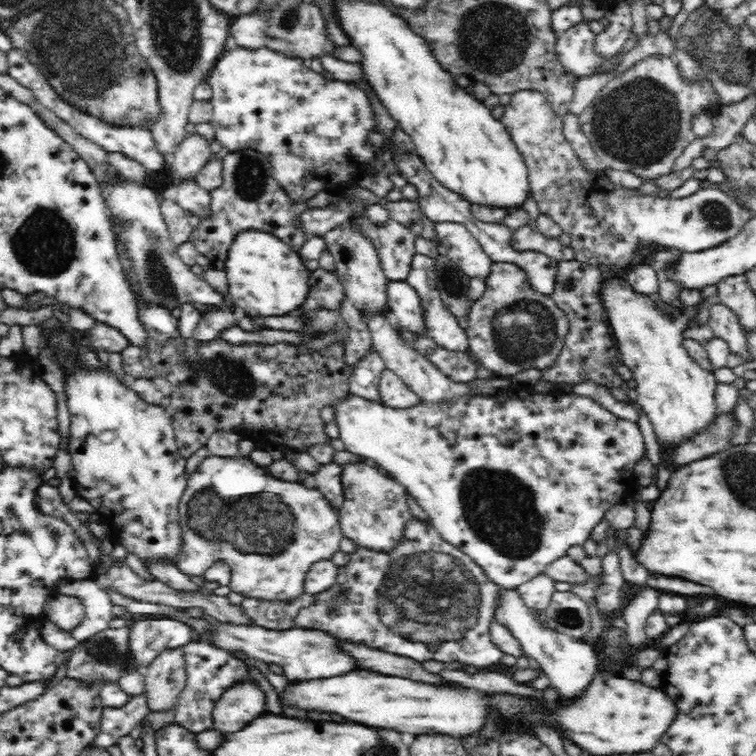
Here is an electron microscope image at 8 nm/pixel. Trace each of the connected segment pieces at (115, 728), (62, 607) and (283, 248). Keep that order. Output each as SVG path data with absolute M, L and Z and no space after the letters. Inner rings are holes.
M148 691L129 696L127 703L120 708L103 707L100 728L92 746L108 749L118 745L118 739L129 735L134 727L138 727L150 711Z
M58 594L50 598L46 606L46 618L69 630L86 618L86 605L82 597L70 594Z
M244 227L233 235L223 268L232 305L253 316L288 315L296 310L308 298L310 274L297 252L281 238L258 227Z

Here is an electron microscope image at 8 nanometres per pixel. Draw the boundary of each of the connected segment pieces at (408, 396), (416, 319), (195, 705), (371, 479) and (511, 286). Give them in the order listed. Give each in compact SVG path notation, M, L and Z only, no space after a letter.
M390 369L382 371L378 384L378 397L381 404L394 408L411 407L421 402L417 392L412 391L409 384Z
M389 280L386 284L388 310L395 317L400 330L415 338L429 337L422 301L406 280Z
M190 640L184 645L187 679L176 698L174 722L180 722L193 732L202 733L215 726L214 708L222 693L234 682L248 674L248 667L229 651L210 646L207 642Z
M362 456L350 458L339 464L339 482L343 490L343 507L338 517L343 536L354 540L360 547L370 551L389 553L405 538L406 524L413 520L414 512L408 504L410 494L396 477L384 468L371 464Z
M490 257L490 270L485 282L484 292L480 298L473 300L469 313L469 328L465 331L468 350L473 352L479 364L492 370L494 375L513 377L530 368L540 371L550 368L557 361L558 354L565 347L567 334L571 332L567 312L559 308L551 296L537 292L530 284L530 275L512 262L497 262Z

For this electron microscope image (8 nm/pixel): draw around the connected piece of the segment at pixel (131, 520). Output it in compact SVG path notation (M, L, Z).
M48 320L38 324L38 330L40 330L40 346L44 352L50 354L52 362L64 372L64 398L66 398L66 410L69 414L70 424L69 424L69 436L68 436L68 450L72 455L72 460L74 461L74 469L76 469L76 490L74 494L78 497L86 499L92 506L94 506L94 512L96 516L100 516L102 519L108 522L109 528L111 528L113 536L110 540L116 543L117 546L123 545L126 550L137 554L140 560L144 560L150 555L158 555L162 557L162 561L170 561L169 558L171 554L175 551L177 544L180 542L180 528L177 526L177 510L175 506L177 505L179 496L185 487L185 482L187 475L185 474L185 463L186 459L182 457L182 454L178 451L178 446L176 446L176 439L173 433L172 422L170 422L169 415L166 414L165 408L159 404L150 404L140 398L140 396L130 387L123 384L114 375L114 372L104 366L92 366L84 360L84 354L88 352L88 348L82 346L82 336L78 330L72 329L72 327L66 326L50 326Z

